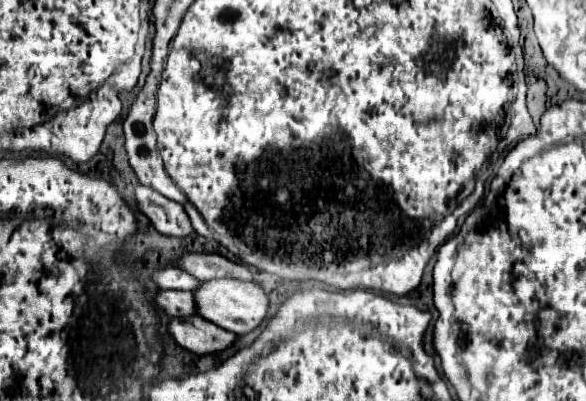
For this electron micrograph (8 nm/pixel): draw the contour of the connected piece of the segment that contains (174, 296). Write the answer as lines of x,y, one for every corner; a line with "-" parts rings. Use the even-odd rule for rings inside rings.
157,290
155,292
157,306
167,316
191,316
195,314
195,304
191,298
191,292
185,290

